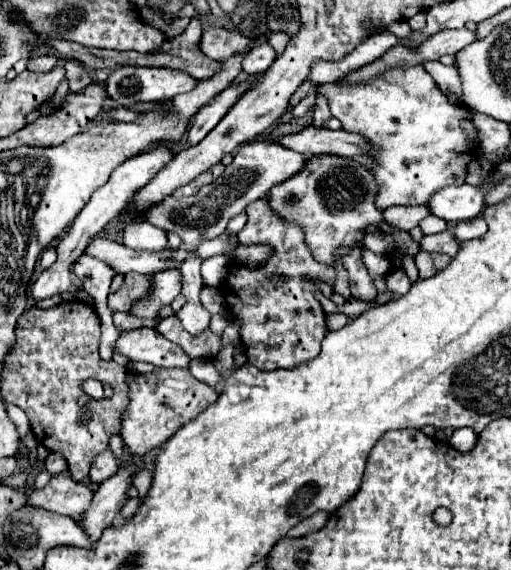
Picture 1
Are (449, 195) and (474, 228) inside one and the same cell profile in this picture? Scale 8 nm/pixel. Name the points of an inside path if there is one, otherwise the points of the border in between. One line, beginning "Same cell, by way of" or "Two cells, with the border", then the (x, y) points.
Two cells, with the border (451, 226), (466, 220), (472, 220), (472, 218), (476, 218), (476, 216), (481, 215)

